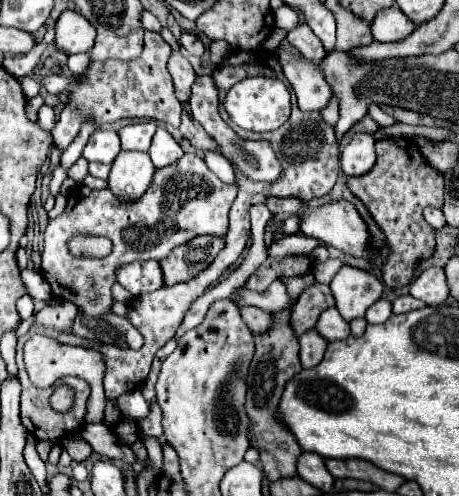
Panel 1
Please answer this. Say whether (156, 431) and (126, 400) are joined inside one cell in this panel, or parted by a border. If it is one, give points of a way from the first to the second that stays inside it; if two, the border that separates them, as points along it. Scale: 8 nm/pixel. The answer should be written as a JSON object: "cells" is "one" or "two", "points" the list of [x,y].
{"cells":"two","points":[[138,422],[141,419],[143,419],[143,417],[145,417],[145,415],[147,415],[147,413],[149,412],[150,403]]}

